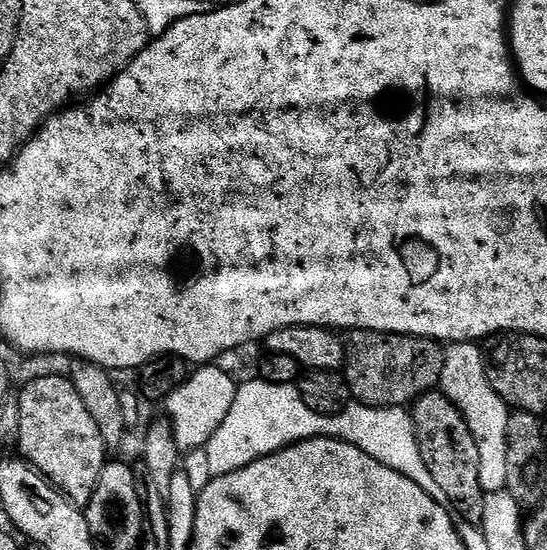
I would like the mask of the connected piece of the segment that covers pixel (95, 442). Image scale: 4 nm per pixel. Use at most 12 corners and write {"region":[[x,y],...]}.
{"region":[[64,375],[16,397],[20,455],[78,506],[107,449]]}

